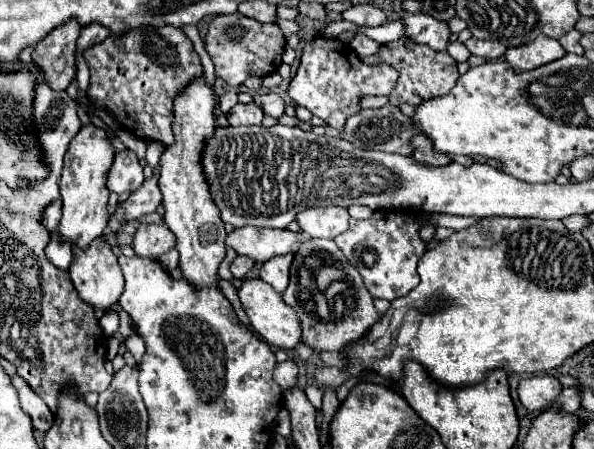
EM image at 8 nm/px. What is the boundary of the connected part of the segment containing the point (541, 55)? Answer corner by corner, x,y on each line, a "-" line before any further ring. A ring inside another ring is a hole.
540,35
538,39
534,39
528,45
508,49
504,53
504,59
512,65
512,69
516,73
522,73
522,71
530,71
540,65
546,65
550,61
556,61
564,55
566,55
566,51
562,49
562,45
556,39
548,39
548,37

